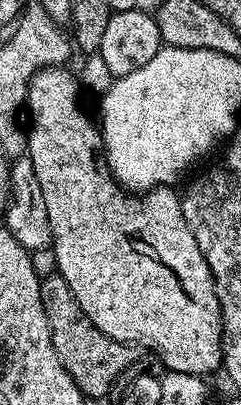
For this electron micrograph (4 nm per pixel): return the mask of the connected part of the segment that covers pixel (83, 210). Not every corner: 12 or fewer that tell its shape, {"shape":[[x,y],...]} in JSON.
{"shape":[[69,68],[27,99],[57,273],[108,338],[223,366],[182,195],[127,196]]}

